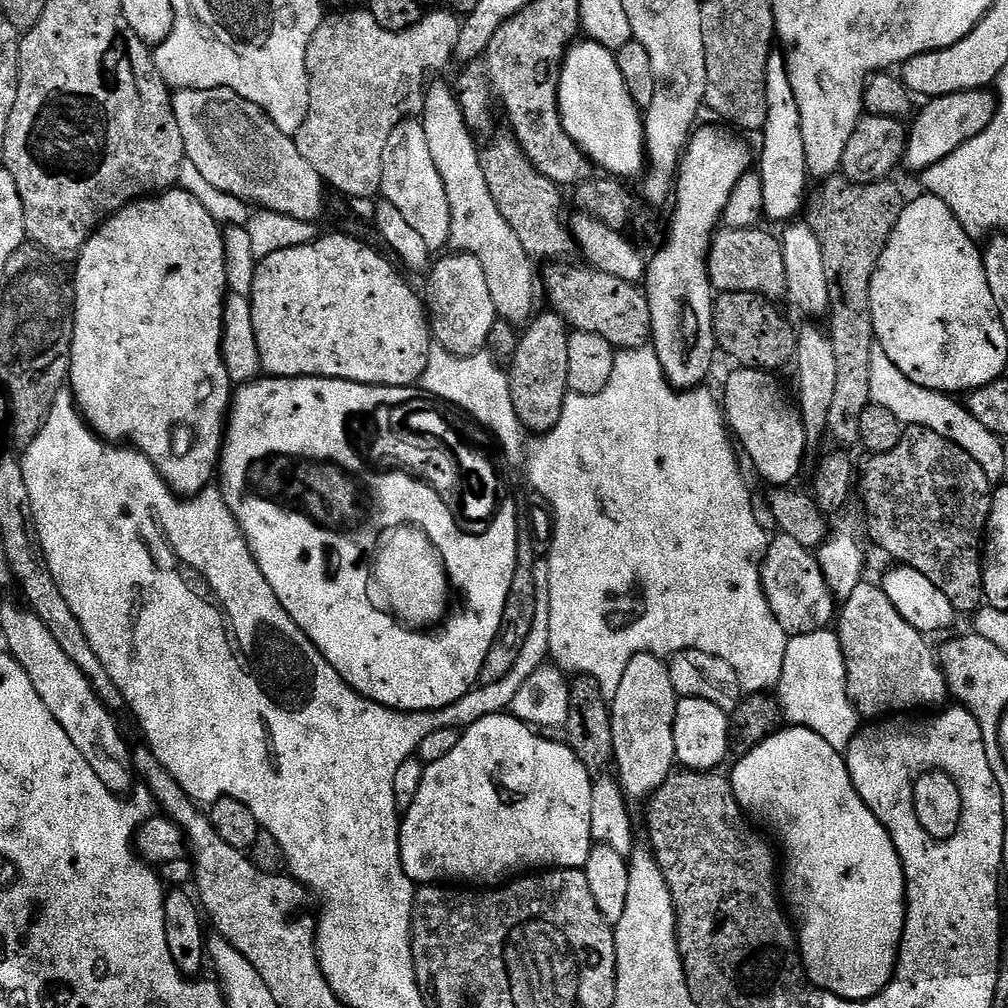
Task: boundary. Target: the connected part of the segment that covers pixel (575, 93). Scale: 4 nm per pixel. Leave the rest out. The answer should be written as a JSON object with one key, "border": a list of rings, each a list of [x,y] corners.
{"border":[[[587,38],[573,43],[560,67],[560,85],[556,91],[560,121],[570,138],[584,151],[601,173],[616,178],[639,177],[646,168],[644,118],[642,109],[630,98],[622,70],[616,65],[613,49],[603,48]]]}

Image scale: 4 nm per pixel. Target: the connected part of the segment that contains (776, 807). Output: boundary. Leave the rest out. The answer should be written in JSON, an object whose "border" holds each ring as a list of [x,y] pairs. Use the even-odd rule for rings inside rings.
{"border":[[[784,726],[770,738],[766,738],[766,742],[754,746],[754,750],[750,750],[735,762],[737,763],[736,769],[730,772],[730,779],[736,801],[761,829],[769,828],[776,835],[777,841],[775,840],[775,843],[778,848],[778,843],[780,843],[780,848],[784,851],[782,896],[789,909],[791,909],[790,907],[796,908],[796,916],[800,919],[798,943],[800,957],[804,960],[804,971],[807,979],[811,983],[813,980],[818,987],[824,988],[820,990],[838,996],[842,1000],[869,1000],[870,997],[878,995],[892,981],[892,974],[896,971],[896,955],[900,953],[900,939],[904,933],[904,910],[906,907],[904,867],[898,858],[898,850],[894,846],[890,834],[884,829],[882,822],[878,822],[878,818],[868,809],[866,802],[862,802],[862,798],[854,790],[854,782],[848,773],[847,759],[841,753],[836,752],[834,746],[830,746],[830,742],[826,742],[826,738],[814,734],[814,730]]]}

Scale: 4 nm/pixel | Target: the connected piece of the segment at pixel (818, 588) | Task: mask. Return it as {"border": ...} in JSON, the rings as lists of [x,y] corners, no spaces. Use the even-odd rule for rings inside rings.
{"border":[[[776,534],[769,539],[768,553],[760,567],[760,581],[766,602],[770,602],[770,610],[774,618],[778,618],[784,632],[801,636],[825,631],[833,623],[838,612],[838,601],[832,597],[830,586],[826,586],[826,578],[818,566],[813,549],[804,548],[794,538]]]}

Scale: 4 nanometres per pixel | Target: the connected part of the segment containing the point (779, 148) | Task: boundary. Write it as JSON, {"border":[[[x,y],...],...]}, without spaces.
{"border":[[[774,50],[766,62],[766,122],[762,133],[760,148],[758,144],[758,178],[762,182],[762,216],[767,220],[784,220],[792,222],[796,216],[805,211],[806,195],[804,191],[810,185],[808,167],[806,166],[806,146],[802,146],[802,118],[798,114],[798,98],[794,98],[794,86],[790,86],[788,61],[780,50]]]}

